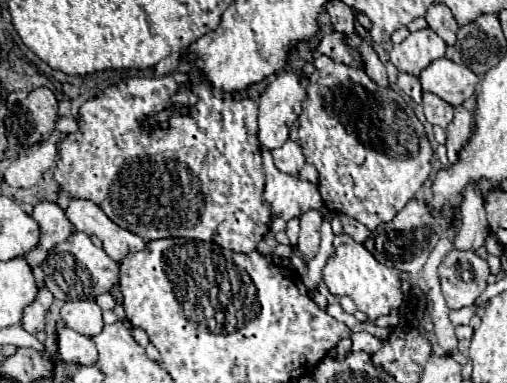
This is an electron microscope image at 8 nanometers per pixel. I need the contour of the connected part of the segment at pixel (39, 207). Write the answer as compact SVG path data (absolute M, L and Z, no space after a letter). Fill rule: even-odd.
M48 200L38 202L32 208L30 216L40 226L40 242L38 242L40 250L54 248L56 244L60 244L62 240L66 240L74 232L72 224L64 216L64 210L56 202L48 202Z

